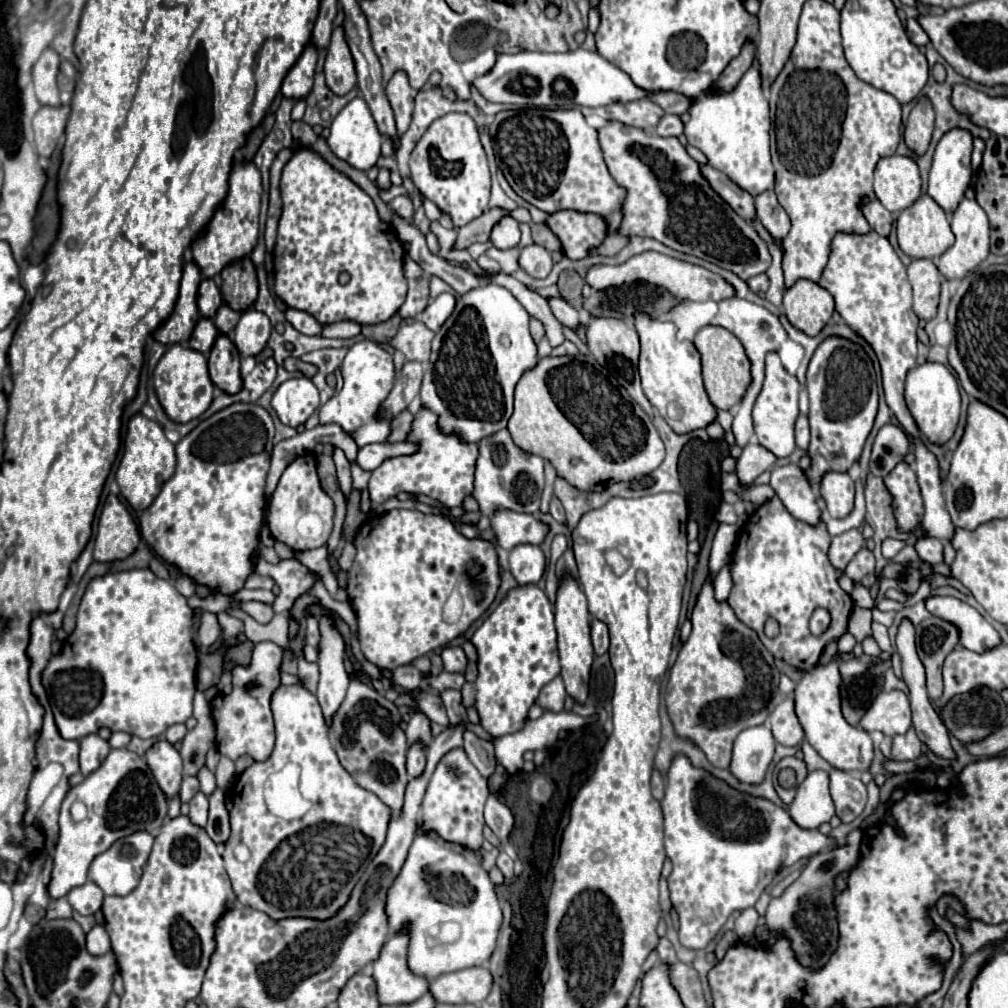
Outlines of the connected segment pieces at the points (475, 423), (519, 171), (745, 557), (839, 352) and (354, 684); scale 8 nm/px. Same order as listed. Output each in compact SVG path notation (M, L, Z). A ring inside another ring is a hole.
M490 283L462 295L452 317L436 331L436 337L432 341L432 357L424 365L420 399L422 405L430 405L438 415L444 415L444 411L452 411L452 423L448 431L458 431L460 437L468 443L478 443L480 439L500 429L506 429L508 419L514 411L514 387L520 377L528 369L534 369L538 363L538 347L530 335L528 317L528 311L516 301L516 297L508 289ZM432 389L458 389L458 393L446 391L442 395L442 391L434 393Z
M536 109L500 111L488 127L496 163L510 187L534 207L554 213L560 209L576 209L598 213L608 221L610 233L620 225L620 205L624 189L610 177L596 129L592 129L578 109Z
M774 495L748 517L730 561L734 587L728 605L746 627L758 633L774 657L800 671L814 669L824 647L848 631L848 617L854 609L852 597L838 585L842 571L828 561L830 539L824 519L816 525L798 521L788 513L780 497ZM816 607L826 607L832 615L830 629L822 637L814 637L808 629L808 619ZM768 617L776 617L780 623L780 635L774 639L764 635Z
M828 337L814 351L806 373L806 389L810 397L810 467L806 477L812 485L820 485L822 477L830 471L846 473L862 455L862 447L872 431L876 409L878 409L878 389L876 373L866 351L840 337Z
M352 679L348 695L342 701L340 709L332 715L330 741L350 777L366 791L378 795L396 815L402 813L404 793L410 781L406 773L406 737L400 727L398 707L380 695L374 687ZM348 745L348 747L346 747Z

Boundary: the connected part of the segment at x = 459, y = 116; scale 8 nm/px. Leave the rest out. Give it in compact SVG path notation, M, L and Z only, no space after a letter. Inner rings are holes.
M448 113L436 119L410 157L410 171L416 189L434 201L442 213L450 215L454 227L462 227L480 217L490 199L490 171L482 149L478 127L466 113Z

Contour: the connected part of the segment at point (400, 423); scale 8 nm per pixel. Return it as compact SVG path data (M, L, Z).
M406 409L406 411L402 411L400 415L396 415L396 417L394 417L394 421L390 423L392 433L388 435L386 443L398 443L398 441L404 441L404 437L408 435L410 423L412 423L412 415L410 415L410 411L408 411L408 409Z

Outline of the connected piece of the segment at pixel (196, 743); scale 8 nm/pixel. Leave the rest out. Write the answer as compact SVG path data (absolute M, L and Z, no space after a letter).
M196 691L194 695L193 717L196 717L198 725L186 733L180 747L180 755L184 759L184 775L196 775L206 761L206 751L214 745L214 721L202 691Z

